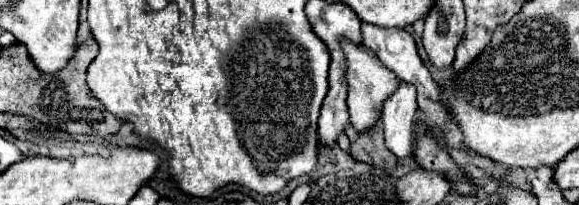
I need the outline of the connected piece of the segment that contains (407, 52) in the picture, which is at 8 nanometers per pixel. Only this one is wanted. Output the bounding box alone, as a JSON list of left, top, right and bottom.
[361,24,463,150]

